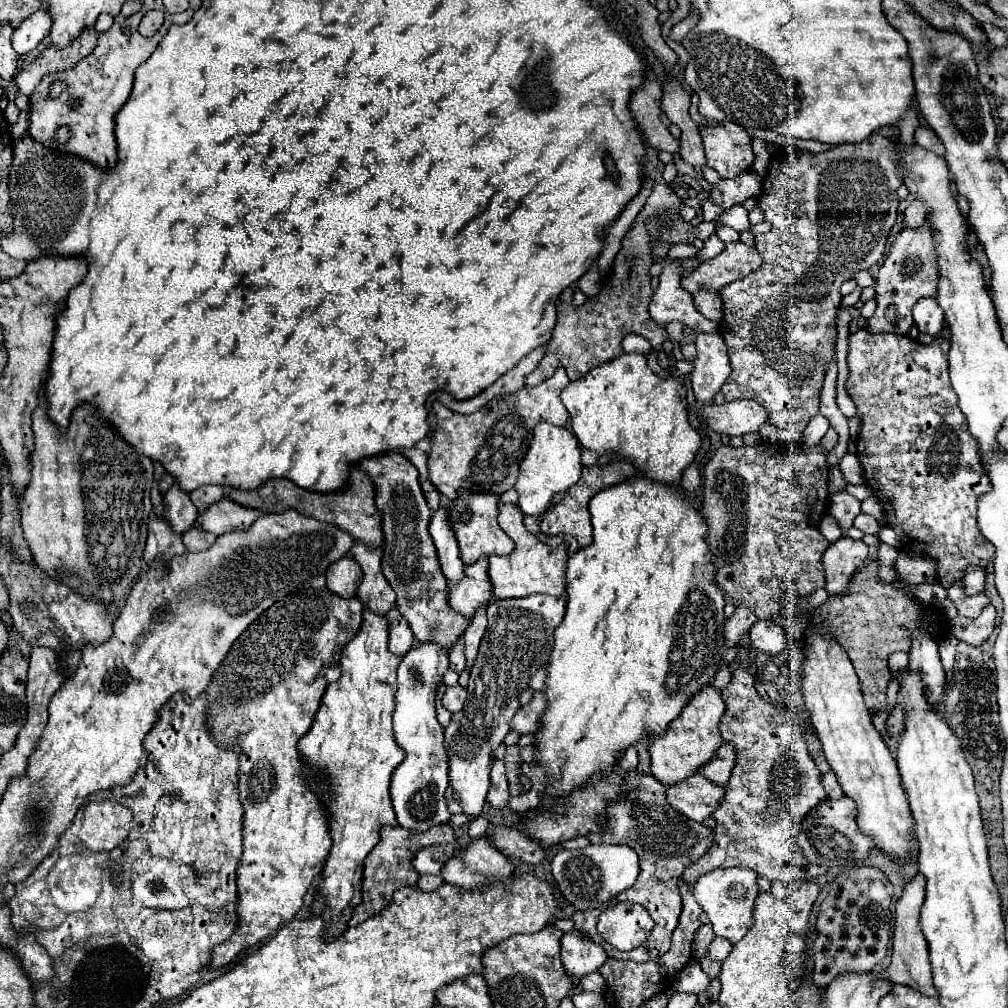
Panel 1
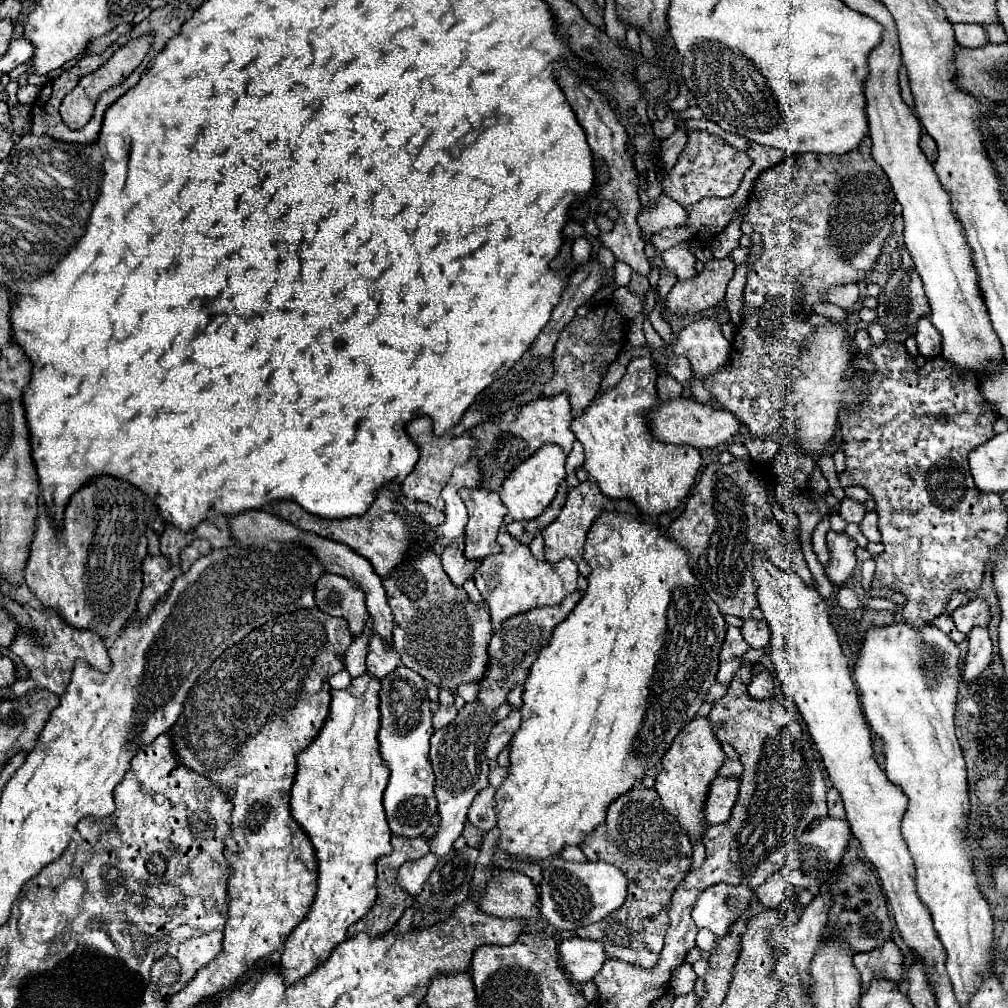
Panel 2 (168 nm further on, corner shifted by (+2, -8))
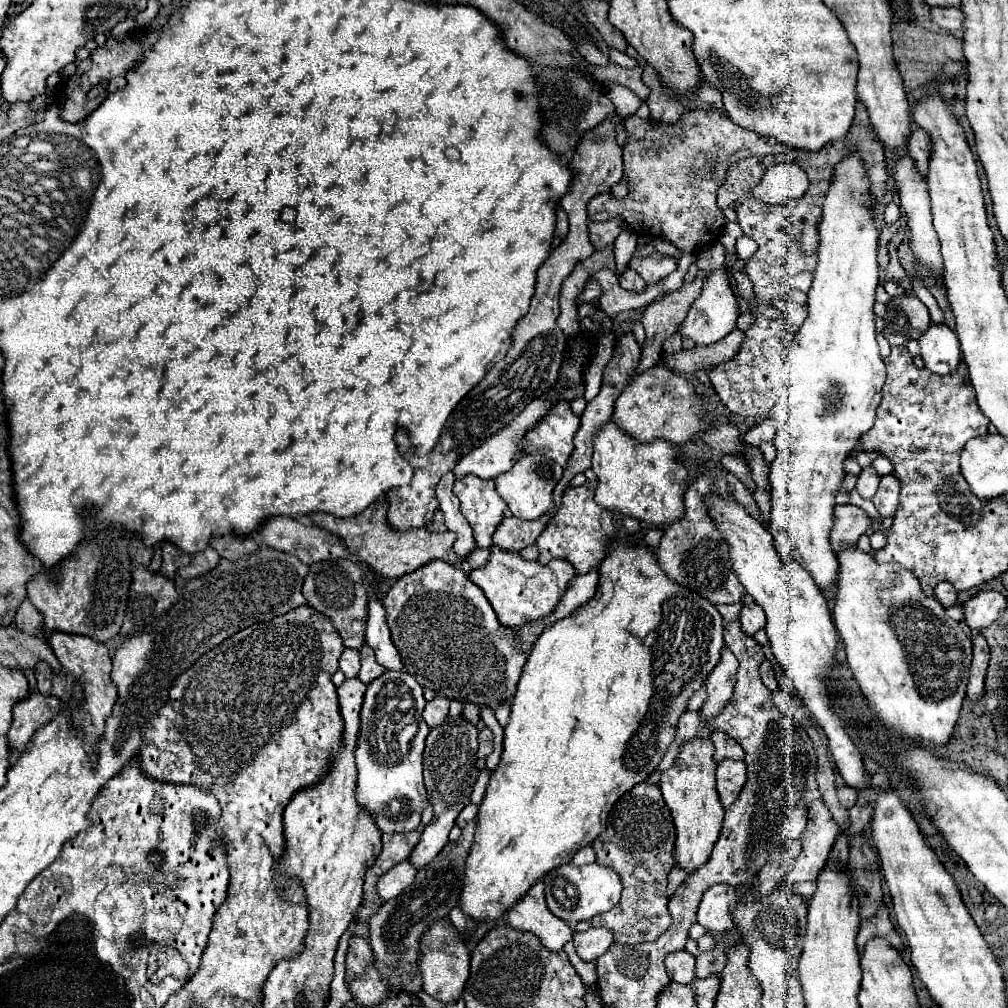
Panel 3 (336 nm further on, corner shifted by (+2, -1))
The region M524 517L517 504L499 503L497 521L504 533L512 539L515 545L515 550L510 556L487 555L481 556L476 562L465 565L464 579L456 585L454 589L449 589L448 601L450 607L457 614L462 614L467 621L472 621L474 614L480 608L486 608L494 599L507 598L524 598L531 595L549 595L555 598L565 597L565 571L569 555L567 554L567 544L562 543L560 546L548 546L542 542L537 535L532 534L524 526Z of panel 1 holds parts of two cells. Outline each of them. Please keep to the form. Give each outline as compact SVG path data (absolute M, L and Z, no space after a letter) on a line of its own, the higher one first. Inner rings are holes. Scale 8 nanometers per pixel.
M499 503L498 524L514 542L515 550L510 556L489 556L489 575L495 599L524 598L531 595L565 597L565 571L569 557L567 544L548 546L526 529L524 517L517 504Z
M487 555L481 556L476 562L465 565L464 579L456 585L454 589L448 590L448 601L450 607L456 611L457 614L462 614L467 621L472 621L474 614L480 610L480 608L486 608L490 605L491 601L495 599L494 591L492 587L492 581L490 581L489 575L489 557Z

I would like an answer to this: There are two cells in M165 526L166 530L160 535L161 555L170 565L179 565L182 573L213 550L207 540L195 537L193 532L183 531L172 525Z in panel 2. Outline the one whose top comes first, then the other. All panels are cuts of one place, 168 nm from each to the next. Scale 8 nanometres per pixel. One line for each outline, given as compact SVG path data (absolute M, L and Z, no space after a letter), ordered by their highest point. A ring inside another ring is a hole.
M165 525L164 532L160 535L160 552L172 566L179 565L183 548L190 545L195 535L193 532L186 532L175 528L172 525Z
M193 538L190 545L183 548L183 553L181 553L181 560L179 563L180 568L182 569L182 573L189 570L189 567L192 567L199 558L210 554L213 548L209 546L207 540L203 540L201 538Z

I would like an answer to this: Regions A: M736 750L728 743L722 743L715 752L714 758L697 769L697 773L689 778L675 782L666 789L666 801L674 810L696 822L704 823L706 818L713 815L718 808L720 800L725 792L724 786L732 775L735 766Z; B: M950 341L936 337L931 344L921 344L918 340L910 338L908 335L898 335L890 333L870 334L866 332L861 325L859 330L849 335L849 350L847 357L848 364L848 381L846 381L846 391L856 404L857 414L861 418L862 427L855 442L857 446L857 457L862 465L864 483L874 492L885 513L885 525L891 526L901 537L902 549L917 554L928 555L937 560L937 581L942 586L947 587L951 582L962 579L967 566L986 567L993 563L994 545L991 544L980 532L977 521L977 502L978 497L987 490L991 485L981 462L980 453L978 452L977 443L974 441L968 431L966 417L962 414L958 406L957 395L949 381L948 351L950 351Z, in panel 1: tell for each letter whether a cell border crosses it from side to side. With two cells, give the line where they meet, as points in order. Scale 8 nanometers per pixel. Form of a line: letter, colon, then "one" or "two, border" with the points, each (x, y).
A: two, border (697, 773), (701, 773), (710, 781), (722, 787)
B: one

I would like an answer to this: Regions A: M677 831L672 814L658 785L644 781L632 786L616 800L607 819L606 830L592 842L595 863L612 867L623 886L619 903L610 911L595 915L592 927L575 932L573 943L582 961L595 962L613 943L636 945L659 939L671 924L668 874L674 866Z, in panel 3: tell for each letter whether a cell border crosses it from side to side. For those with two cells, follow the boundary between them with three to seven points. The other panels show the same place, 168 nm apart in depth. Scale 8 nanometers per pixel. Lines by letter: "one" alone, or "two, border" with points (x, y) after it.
A: two, border (592, 926), (597, 925), (608, 928), (612, 932), (615, 942)

